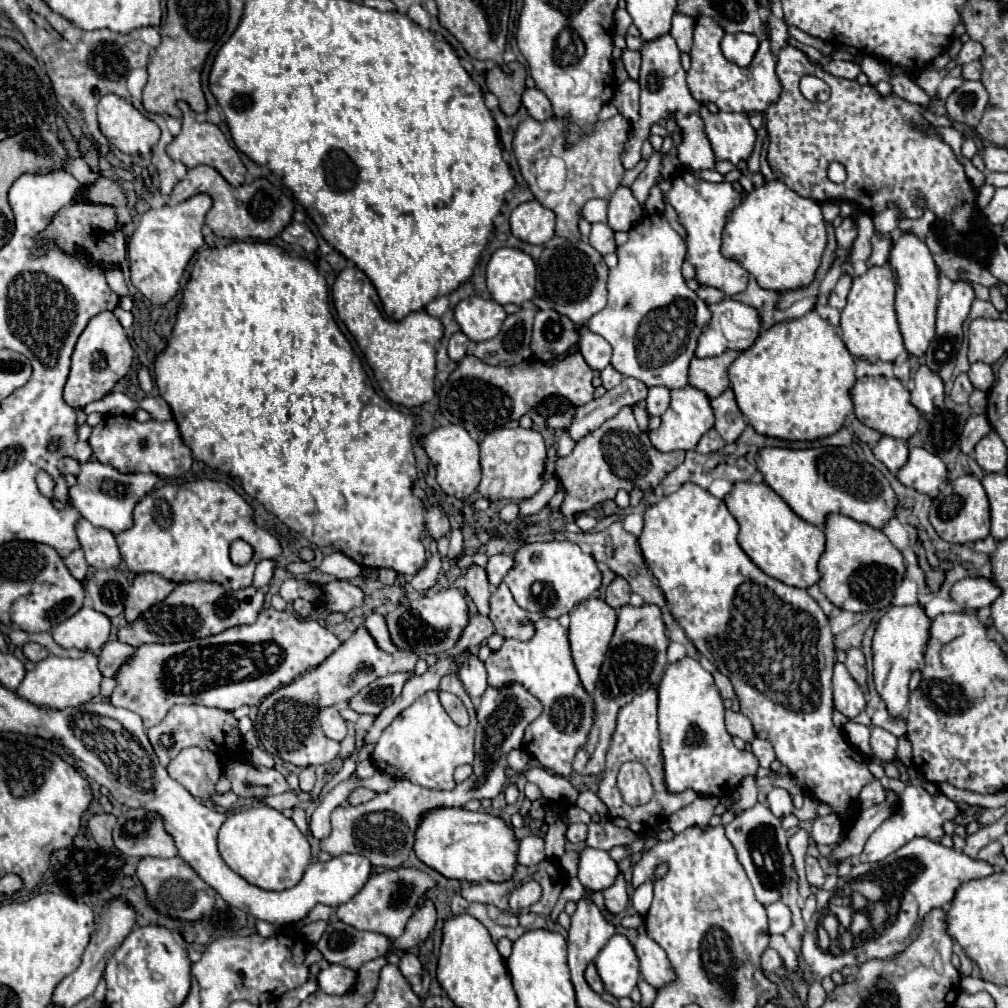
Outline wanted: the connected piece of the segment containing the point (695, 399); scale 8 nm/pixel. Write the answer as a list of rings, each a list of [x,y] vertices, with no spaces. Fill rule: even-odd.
[[[685,386],[671,390],[671,404],[667,412],[661,416],[661,426],[651,432],[651,442],[661,452],[673,452],[673,450],[695,450],[699,438],[713,426],[713,410],[709,404],[709,398],[705,392]]]

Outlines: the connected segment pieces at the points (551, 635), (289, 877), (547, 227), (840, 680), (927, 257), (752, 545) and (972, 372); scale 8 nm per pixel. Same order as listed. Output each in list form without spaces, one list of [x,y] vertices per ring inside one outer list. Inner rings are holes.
[[[539,618],[535,622],[535,636],[529,642],[505,638],[503,646],[497,652],[491,652],[485,660],[485,668],[491,688],[503,688],[519,682],[543,704],[541,716],[527,726],[523,746],[547,770],[559,776],[569,776],[573,772],[573,756],[585,744],[593,726],[593,700],[579,682],[569,650],[567,628],[563,628],[559,620]]]
[[[253,806],[245,812],[231,814],[219,830],[219,854],[225,864],[243,876],[249,884],[263,890],[287,890],[293,888],[311,860],[311,848],[307,838],[299,832],[291,818],[285,818],[279,810],[269,806]]]
[[[537,200],[525,202],[511,212],[511,234],[529,244],[545,244],[555,236],[555,214]]]
[[[835,662],[833,668],[833,700],[835,708],[847,718],[853,718],[865,710],[865,694],[859,684],[855,684],[843,662]]]
[[[901,234],[899,240],[893,242],[889,268],[895,272],[895,280],[897,280],[895,312],[903,334],[903,342],[907,352],[919,358],[927,352],[929,342],[935,336],[935,312],[939,304],[939,272],[927,244],[913,234]]]
[[[737,482],[723,502],[739,522],[739,544],[743,552],[765,574],[795,588],[809,588],[819,582],[817,562],[825,550],[825,532],[821,528],[801,520],[789,504],[763,482]]]
[[[975,362],[975,364],[971,364],[971,368],[969,368],[969,380],[971,380],[971,384],[977,388],[977,390],[983,390],[983,392],[987,392],[991,386],[993,386],[993,370],[991,370],[991,366],[989,364],[983,364],[983,362]]]

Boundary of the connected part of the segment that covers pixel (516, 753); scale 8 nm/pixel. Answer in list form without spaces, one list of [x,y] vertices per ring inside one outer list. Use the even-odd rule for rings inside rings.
[[[511,750],[507,762],[509,762],[509,768],[511,768],[511,770],[515,770],[515,772],[525,772],[527,766],[529,766],[529,758],[531,758],[531,756],[529,756],[525,750]]]

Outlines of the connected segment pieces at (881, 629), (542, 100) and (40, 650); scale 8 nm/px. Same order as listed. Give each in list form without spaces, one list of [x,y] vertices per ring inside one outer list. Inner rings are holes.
[[[917,604],[893,606],[877,622],[877,628],[873,634],[873,680],[881,700],[885,702],[893,718],[899,718],[905,712],[907,698],[909,698],[907,684],[911,674],[923,662],[923,650],[929,640],[929,626],[931,626],[931,620],[925,616],[923,608]]]
[[[527,88],[523,92],[523,106],[527,108],[529,116],[539,122],[549,120],[553,116],[553,108],[551,108],[549,98],[543,92],[539,92],[537,88]]]
[[[29,642],[29,644],[25,644],[23,646],[23,654],[25,654],[25,658],[27,660],[31,660],[31,662],[41,662],[49,652],[43,648],[43,646],[39,646],[39,644],[33,644],[33,642]]]

